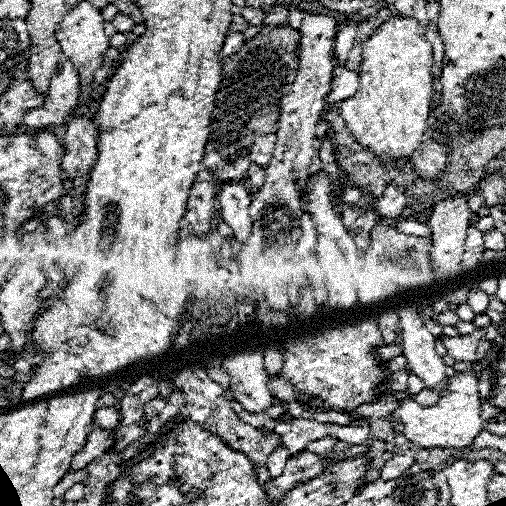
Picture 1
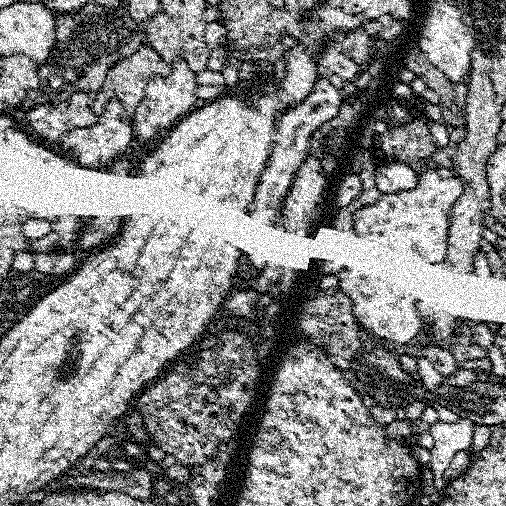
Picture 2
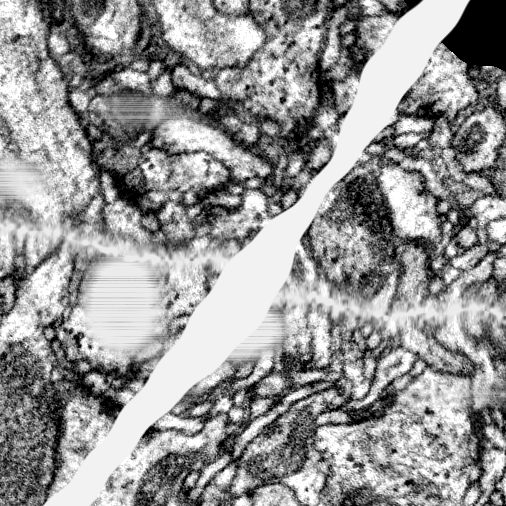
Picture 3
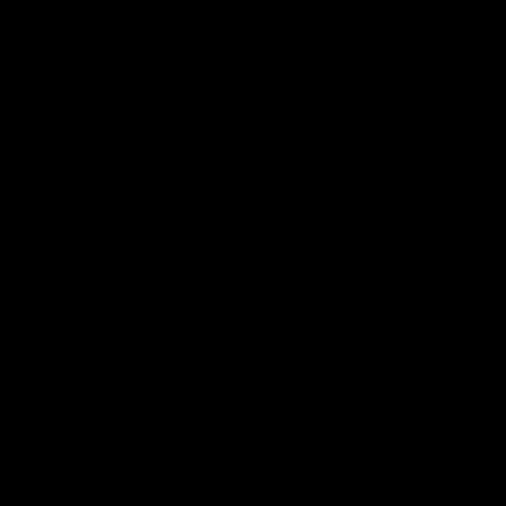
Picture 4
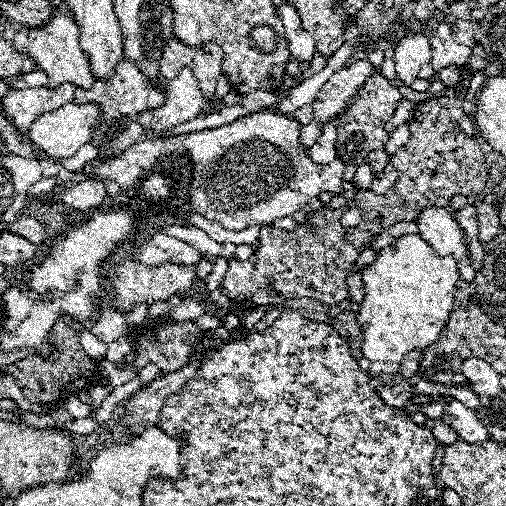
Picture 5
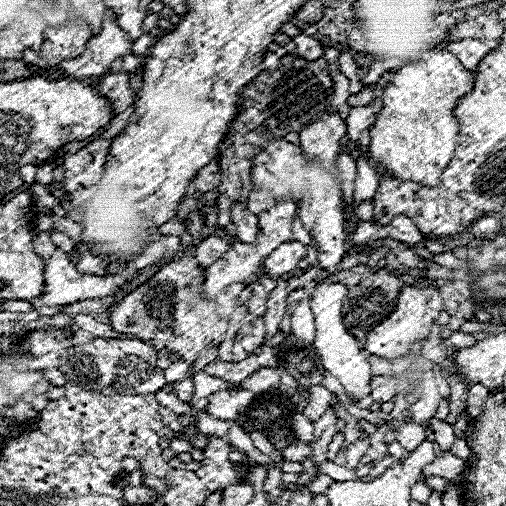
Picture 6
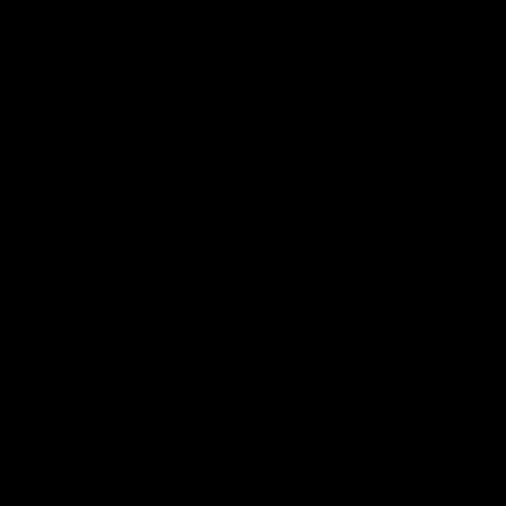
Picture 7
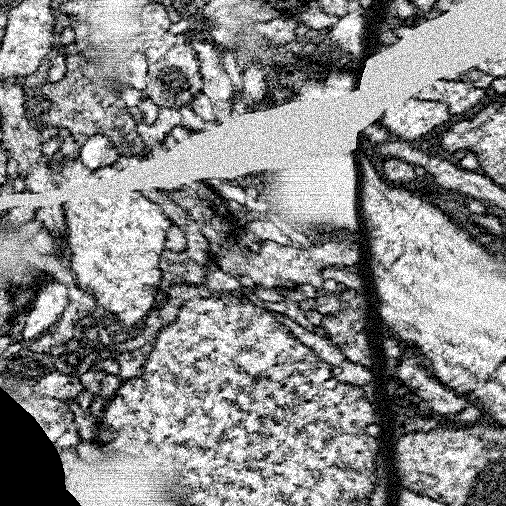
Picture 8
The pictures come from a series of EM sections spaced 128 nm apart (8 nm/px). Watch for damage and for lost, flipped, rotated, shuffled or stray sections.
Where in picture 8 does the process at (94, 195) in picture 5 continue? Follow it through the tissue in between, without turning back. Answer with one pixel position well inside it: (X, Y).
(396, 172)

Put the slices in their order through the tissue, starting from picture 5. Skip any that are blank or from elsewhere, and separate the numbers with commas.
5, 8, 2, 1, 6, 3

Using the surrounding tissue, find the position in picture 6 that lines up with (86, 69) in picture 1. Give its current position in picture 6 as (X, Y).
(127, 44)

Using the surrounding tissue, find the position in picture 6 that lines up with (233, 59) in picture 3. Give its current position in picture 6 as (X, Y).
(399, 156)

